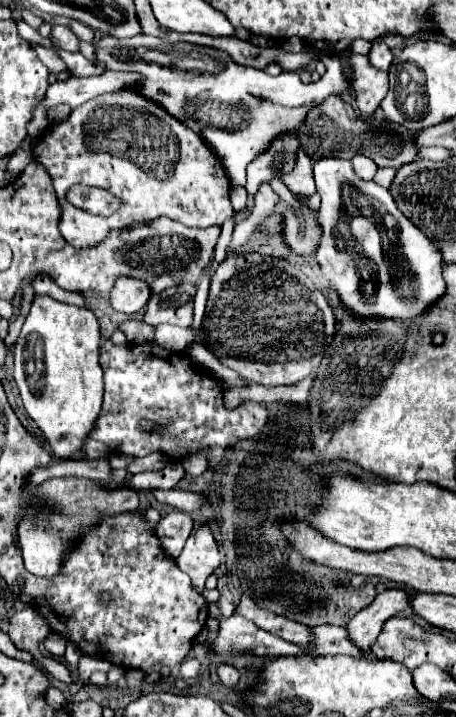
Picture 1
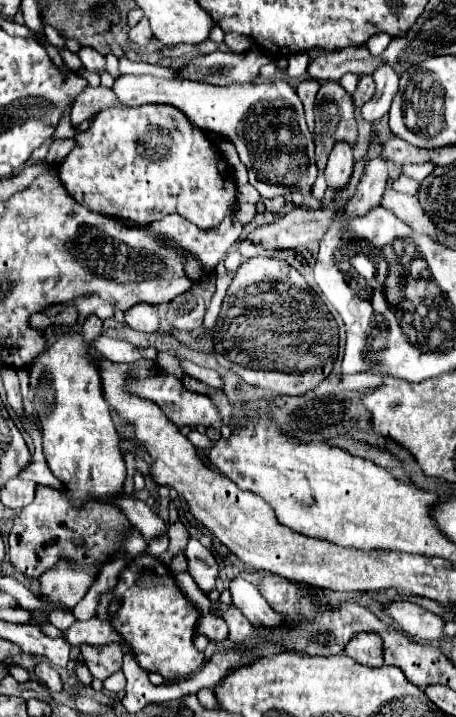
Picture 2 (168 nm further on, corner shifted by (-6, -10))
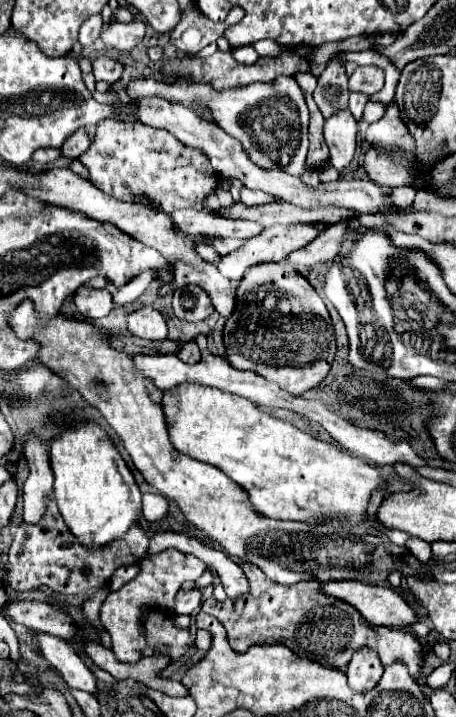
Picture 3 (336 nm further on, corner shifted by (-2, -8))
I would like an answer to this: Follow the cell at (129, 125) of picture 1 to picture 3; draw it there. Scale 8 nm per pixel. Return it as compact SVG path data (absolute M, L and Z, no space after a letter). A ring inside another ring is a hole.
M100 122L90 148L78 160L90 170L90 180L96 188L128 202L134 196L146 194L154 204L158 204L158 210L166 214L172 214L172 210L178 208L202 210L206 194L210 194L218 184L218 174L214 174L212 166L208 166L208 158L204 158L200 150L188 150L188 146L176 142L176 136L168 134L168 130L144 126L142 122Z

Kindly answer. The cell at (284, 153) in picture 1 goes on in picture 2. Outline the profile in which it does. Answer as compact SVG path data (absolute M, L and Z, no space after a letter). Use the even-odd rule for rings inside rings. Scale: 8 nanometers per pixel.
M120 76L112 92L124 106L144 104L172 104L198 128L214 130L228 136L238 150L240 160L248 166L250 184L262 198L276 198L284 192L310 192L318 168L314 164L314 140L304 120L302 102L296 90L276 78L244 86L212 86L192 80L162 80L154 76ZM286 108L284 122L278 120L276 110Z

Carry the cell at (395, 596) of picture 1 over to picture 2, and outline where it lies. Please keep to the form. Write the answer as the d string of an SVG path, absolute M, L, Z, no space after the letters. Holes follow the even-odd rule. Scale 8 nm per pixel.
M360 632L356 636L352 636L352 640L348 642L346 650L344 650L350 658L354 658L360 664L366 666L382 666L382 640L376 634L370 632Z

